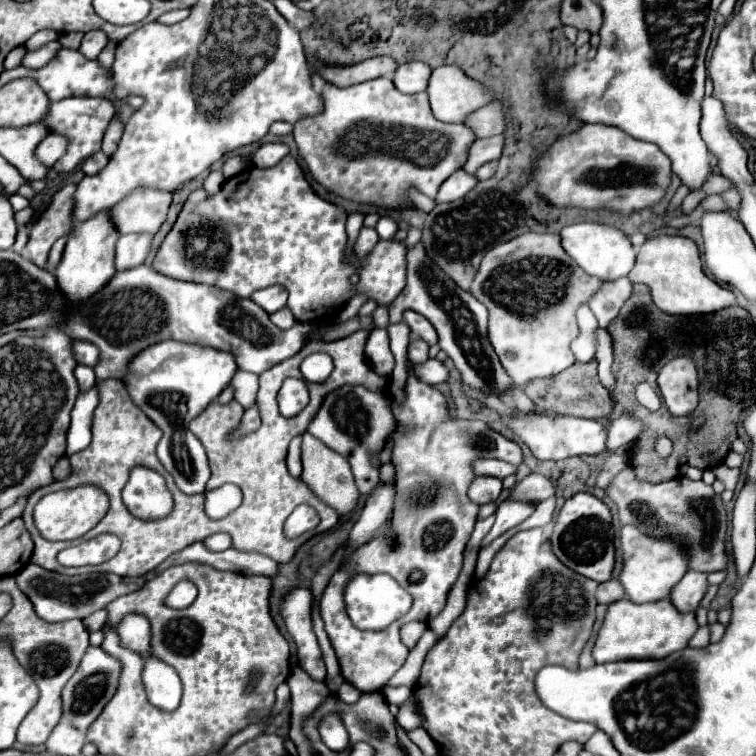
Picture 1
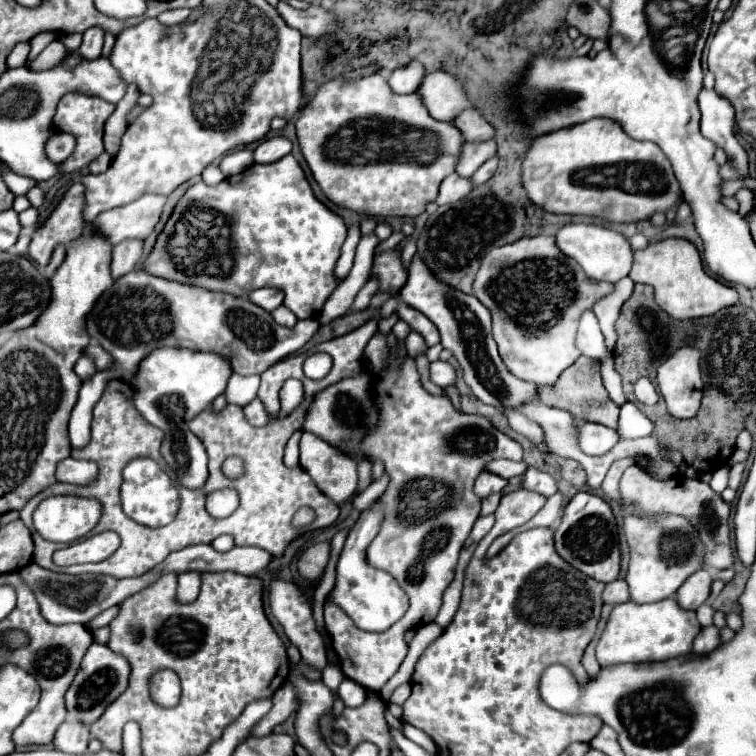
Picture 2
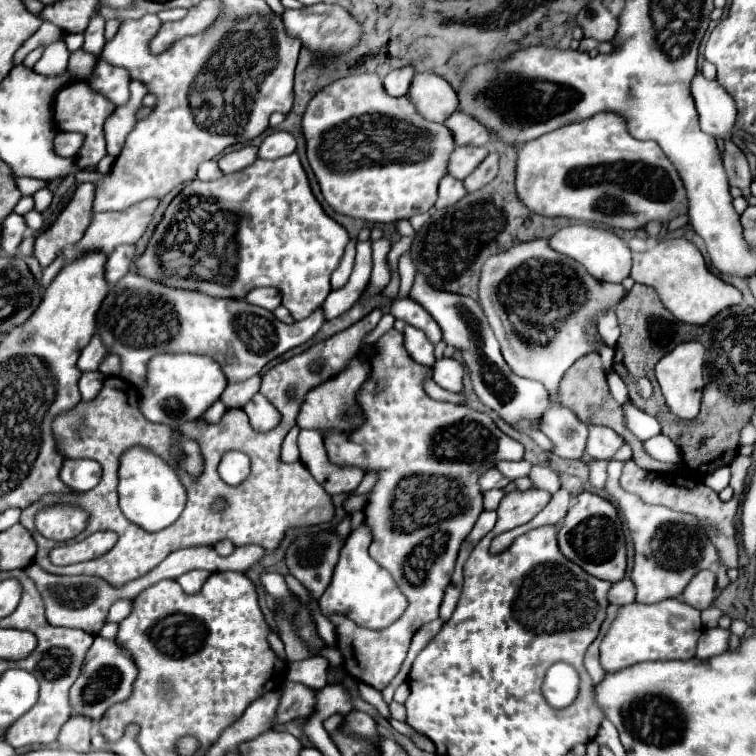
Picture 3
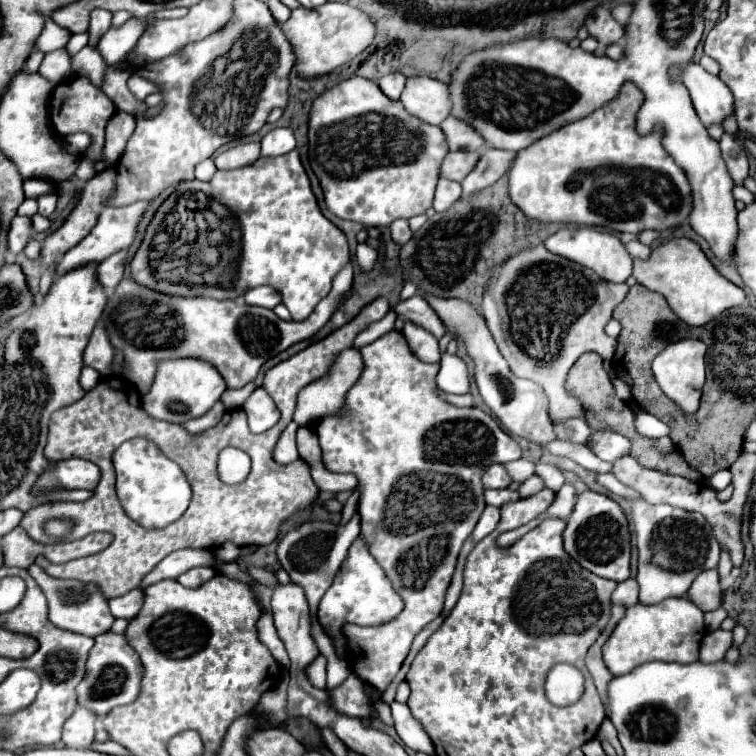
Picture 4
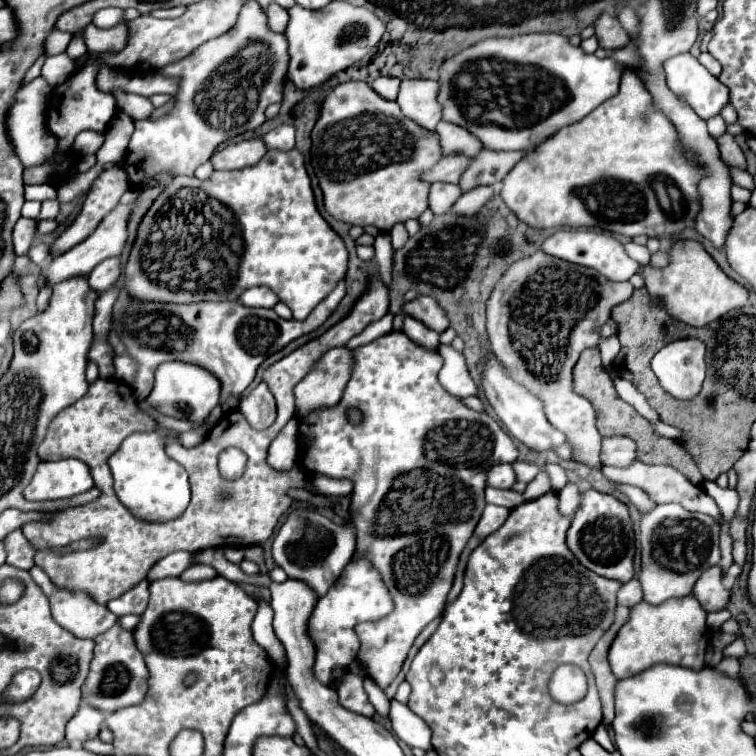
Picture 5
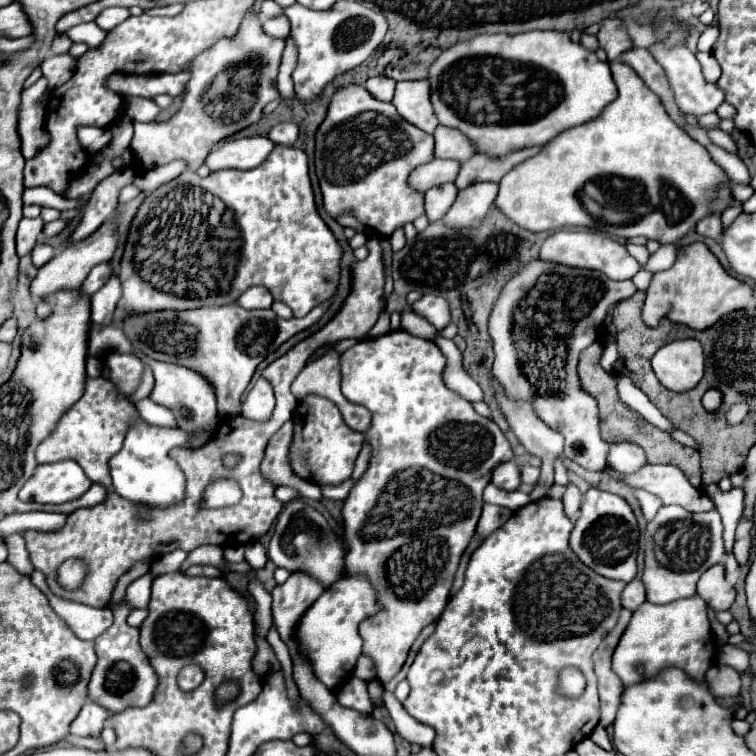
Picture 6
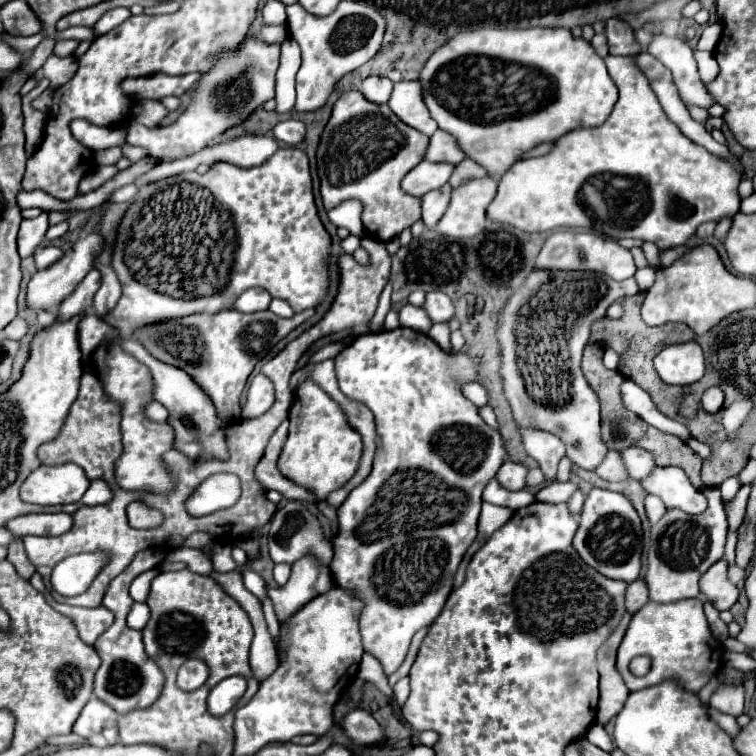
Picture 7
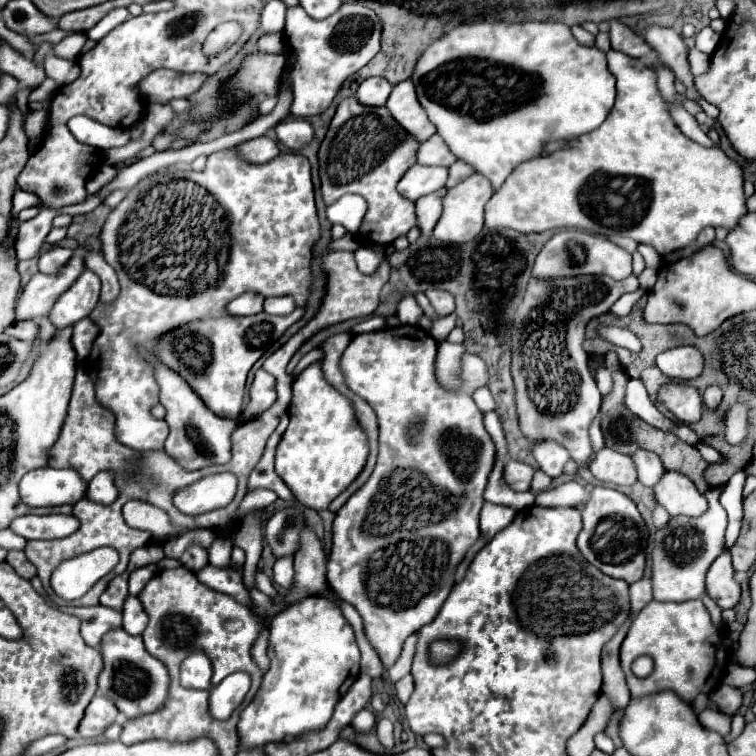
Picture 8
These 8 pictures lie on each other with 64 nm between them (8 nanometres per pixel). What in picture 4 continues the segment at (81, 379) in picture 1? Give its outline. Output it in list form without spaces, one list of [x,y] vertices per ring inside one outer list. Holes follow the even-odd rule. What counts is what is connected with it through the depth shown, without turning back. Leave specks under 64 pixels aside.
[[[96,324],[90,342],[84,352],[84,366],[92,366],[102,376],[112,374],[112,360],[114,360],[114,348],[110,346],[110,338],[106,334],[104,324]]]

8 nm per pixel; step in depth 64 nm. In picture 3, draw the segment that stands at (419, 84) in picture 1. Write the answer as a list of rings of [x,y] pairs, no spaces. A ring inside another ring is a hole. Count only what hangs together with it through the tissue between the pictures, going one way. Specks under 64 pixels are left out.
[[[404,66],[404,68],[398,68],[394,72],[390,72],[386,78],[384,78],[384,88],[390,96],[404,96],[410,88],[410,82],[414,78],[414,68],[412,66]]]

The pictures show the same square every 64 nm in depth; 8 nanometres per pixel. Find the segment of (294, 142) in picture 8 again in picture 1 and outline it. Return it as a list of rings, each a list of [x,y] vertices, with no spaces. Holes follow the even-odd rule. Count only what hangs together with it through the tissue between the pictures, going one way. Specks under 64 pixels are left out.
[[[268,142],[258,148],[258,152],[252,156],[252,162],[258,168],[270,168],[270,166],[276,166],[288,152],[290,148],[282,142]]]

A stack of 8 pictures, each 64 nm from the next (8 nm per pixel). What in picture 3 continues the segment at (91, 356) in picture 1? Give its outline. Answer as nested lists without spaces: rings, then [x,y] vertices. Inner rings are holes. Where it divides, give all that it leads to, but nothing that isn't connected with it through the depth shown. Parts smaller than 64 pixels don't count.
[[[116,354],[106,356],[106,362],[102,362],[100,372],[102,372],[104,376],[118,376],[118,374],[120,374],[120,358],[118,358]]]

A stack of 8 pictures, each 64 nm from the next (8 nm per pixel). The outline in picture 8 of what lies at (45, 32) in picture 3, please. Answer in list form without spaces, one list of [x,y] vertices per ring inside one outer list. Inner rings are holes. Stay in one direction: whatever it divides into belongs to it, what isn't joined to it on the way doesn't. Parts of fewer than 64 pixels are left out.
[[[70,34],[66,36],[64,40],[60,40],[56,46],[54,46],[54,52],[56,56],[62,56],[62,58],[68,58],[68,60],[76,60],[82,52],[82,46],[86,42],[86,34]]]

